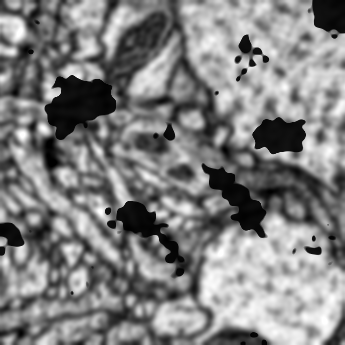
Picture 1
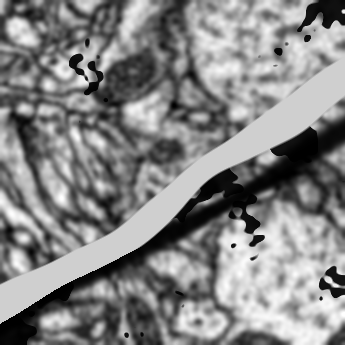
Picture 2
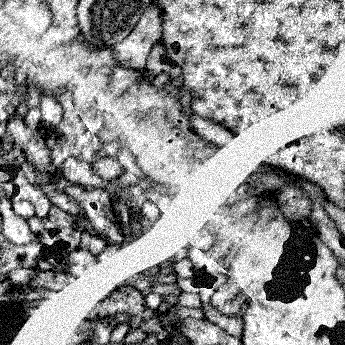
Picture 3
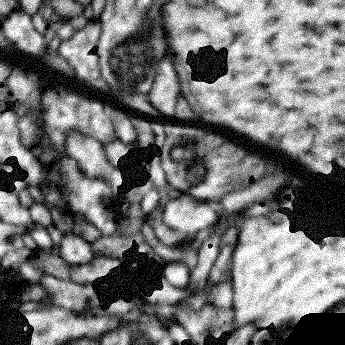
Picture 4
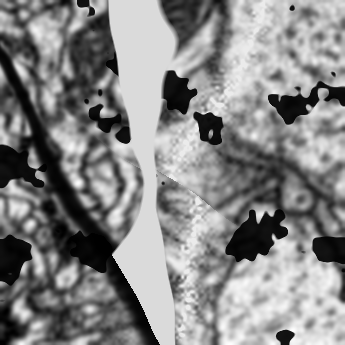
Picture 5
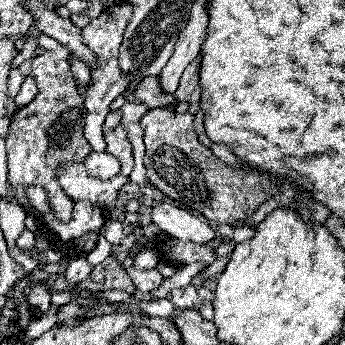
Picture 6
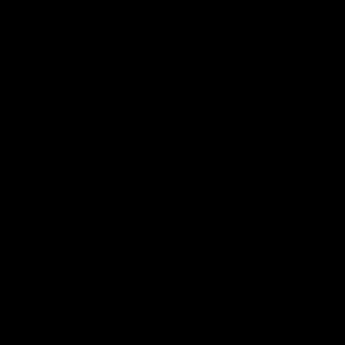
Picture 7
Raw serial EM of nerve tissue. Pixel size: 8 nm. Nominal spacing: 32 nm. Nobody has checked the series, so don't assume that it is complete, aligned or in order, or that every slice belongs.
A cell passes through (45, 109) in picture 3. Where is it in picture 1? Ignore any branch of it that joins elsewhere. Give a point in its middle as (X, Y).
(46, 129)

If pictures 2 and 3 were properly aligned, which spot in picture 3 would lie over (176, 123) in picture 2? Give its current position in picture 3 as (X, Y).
(141, 92)

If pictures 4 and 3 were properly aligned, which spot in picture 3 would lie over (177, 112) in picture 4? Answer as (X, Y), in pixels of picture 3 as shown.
(151, 59)

